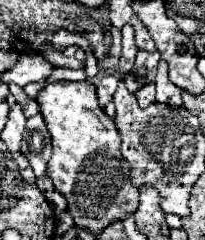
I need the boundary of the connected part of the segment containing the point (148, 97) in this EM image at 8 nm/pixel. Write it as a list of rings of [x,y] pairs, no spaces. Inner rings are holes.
[[[154,83],[144,85],[142,89],[138,89],[138,91],[136,91],[136,97],[138,97],[138,103],[140,103],[142,107],[148,107],[148,105],[154,101]]]

